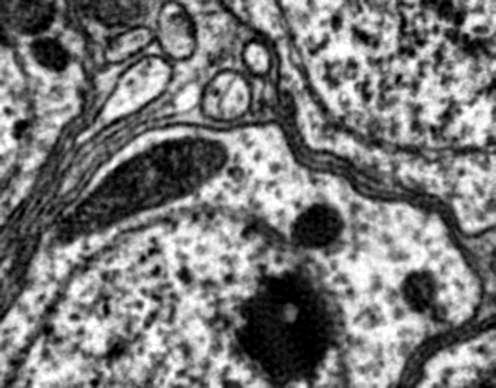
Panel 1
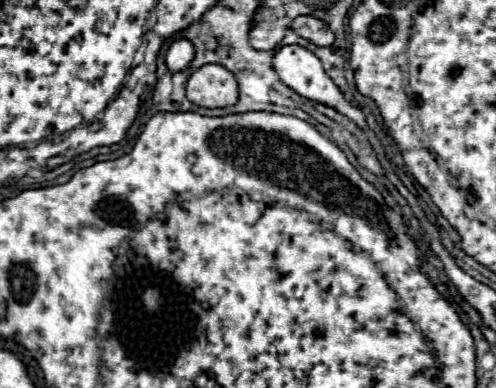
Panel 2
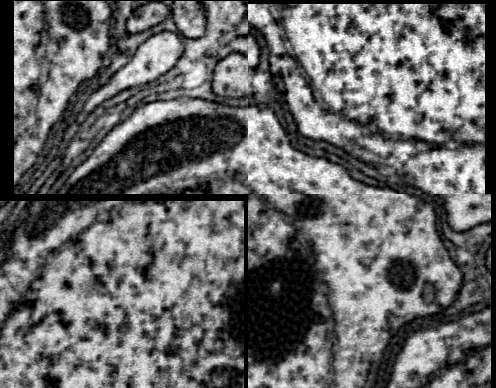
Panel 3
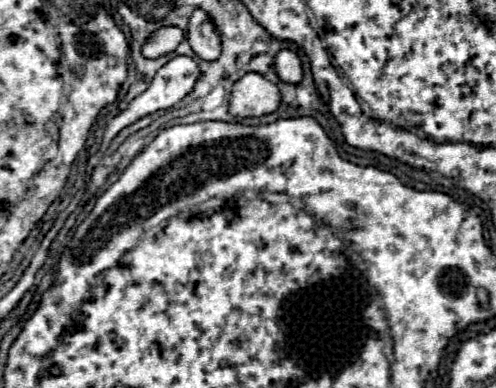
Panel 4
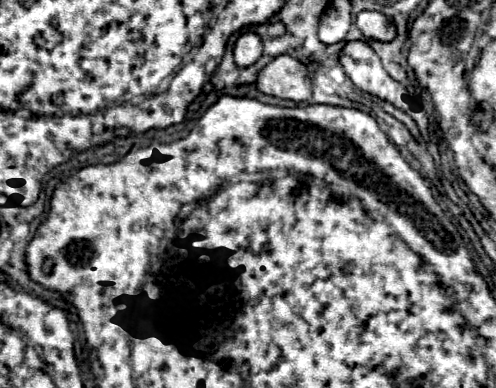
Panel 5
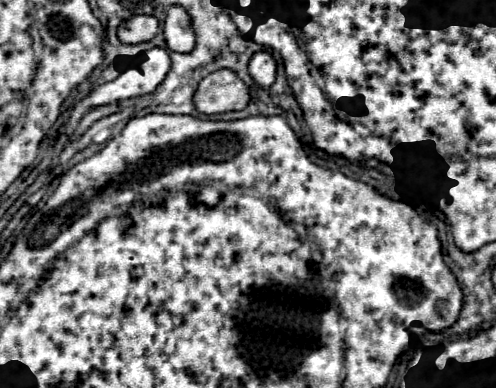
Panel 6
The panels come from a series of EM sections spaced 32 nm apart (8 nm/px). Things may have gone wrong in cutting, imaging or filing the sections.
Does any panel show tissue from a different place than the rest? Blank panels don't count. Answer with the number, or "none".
none

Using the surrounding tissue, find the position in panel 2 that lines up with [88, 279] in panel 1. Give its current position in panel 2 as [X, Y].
[349, 261]

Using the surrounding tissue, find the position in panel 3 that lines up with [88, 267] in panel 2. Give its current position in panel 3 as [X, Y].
[336, 262]

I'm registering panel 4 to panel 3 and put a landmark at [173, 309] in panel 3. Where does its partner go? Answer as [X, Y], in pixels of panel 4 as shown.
[225, 325]

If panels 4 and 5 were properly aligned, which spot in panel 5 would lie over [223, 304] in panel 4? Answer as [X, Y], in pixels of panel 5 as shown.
[299, 286]

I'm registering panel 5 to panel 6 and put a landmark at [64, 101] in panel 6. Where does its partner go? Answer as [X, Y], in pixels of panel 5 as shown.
[437, 107]

